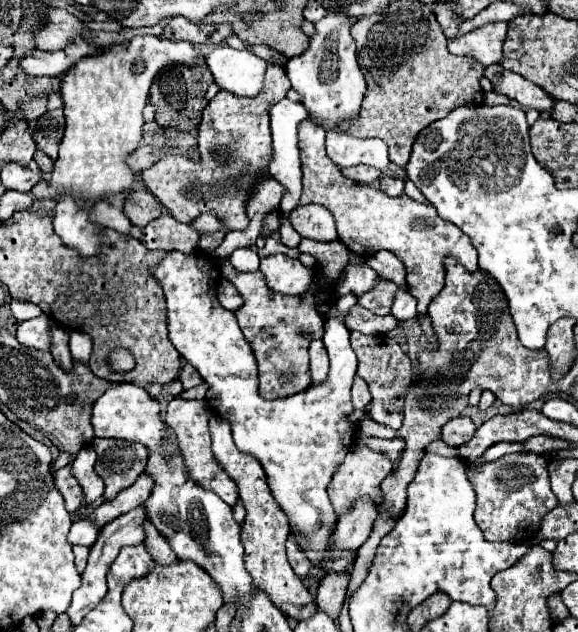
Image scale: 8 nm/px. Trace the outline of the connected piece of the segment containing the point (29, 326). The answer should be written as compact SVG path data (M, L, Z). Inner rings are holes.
M39 319L23 321L17 329L17 339L25 347L31 347L37 351L49 351L51 349L51 337L41 337L41 333L39 333Z

